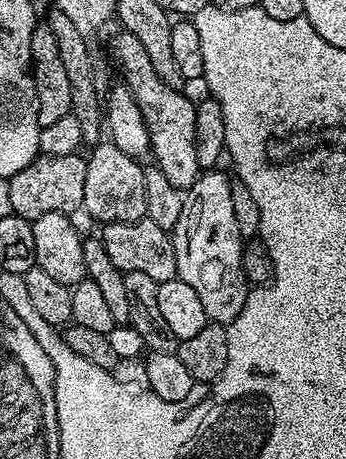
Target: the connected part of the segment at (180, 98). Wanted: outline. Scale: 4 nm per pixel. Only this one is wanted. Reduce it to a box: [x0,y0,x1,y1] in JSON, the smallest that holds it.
[111,30,200,190]

